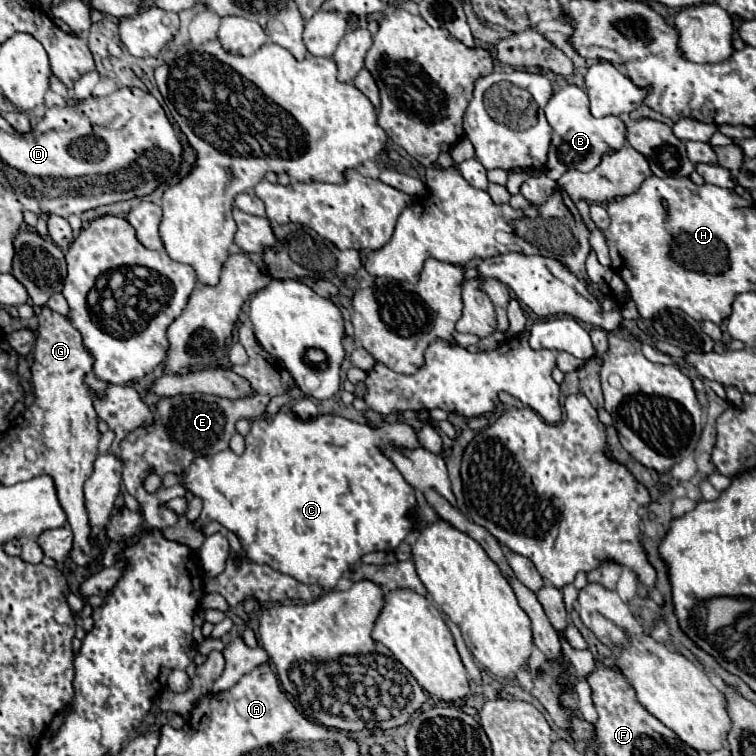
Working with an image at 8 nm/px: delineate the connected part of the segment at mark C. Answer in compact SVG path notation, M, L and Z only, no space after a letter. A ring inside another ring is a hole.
M283 408L271 422L259 418L251 424L241 456L227 448L209 458L195 458L185 474L163 474L161 486L181 484L193 496L201 498L203 508L193 526L201 530L207 522L215 520L223 528L235 532L247 560L267 564L303 584L335 588L341 574L361 562L365 554L387 548L395 550L415 528L415 520L411 518L417 504L415 490L405 482L393 462L381 454L385 444L405 448L419 446L413 428L403 422L385 422L379 428L369 428L367 424L357 424L333 414L301 420L297 414Z

